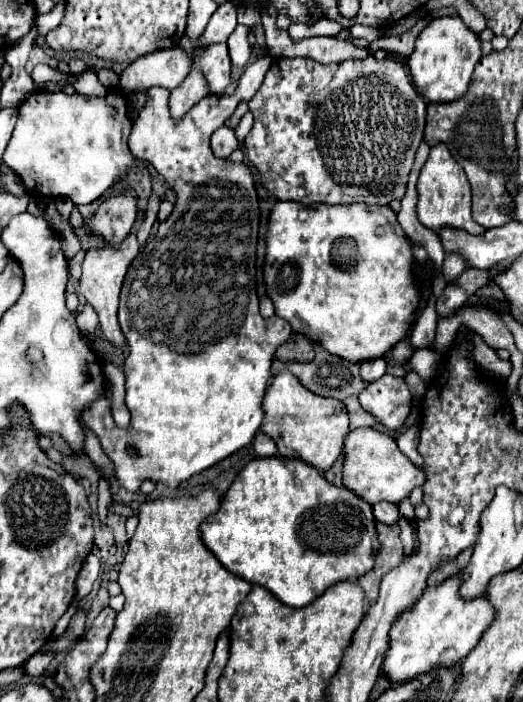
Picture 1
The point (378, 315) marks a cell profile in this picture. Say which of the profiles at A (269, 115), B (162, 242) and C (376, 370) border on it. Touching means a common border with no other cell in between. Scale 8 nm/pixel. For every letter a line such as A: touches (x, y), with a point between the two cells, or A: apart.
A: touches (334, 204)
B: touches (285, 320)
C: touches (371, 359)

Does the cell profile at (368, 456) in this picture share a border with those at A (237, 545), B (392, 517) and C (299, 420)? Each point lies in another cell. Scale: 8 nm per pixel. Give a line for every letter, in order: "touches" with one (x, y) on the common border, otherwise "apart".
A: touches (358, 495)
B: touches (386, 501)
C: touches (345, 441)

